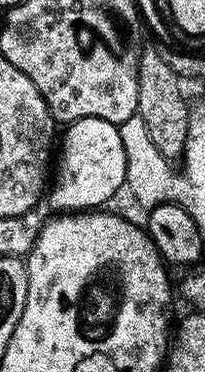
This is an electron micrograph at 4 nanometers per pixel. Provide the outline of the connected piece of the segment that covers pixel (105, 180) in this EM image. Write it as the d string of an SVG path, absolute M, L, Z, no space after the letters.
M82 118L65 127L60 138L62 157L56 160L54 179L46 200L60 214L94 210L103 207L118 190L125 187L128 177L128 146L124 144L119 125L102 118Z

